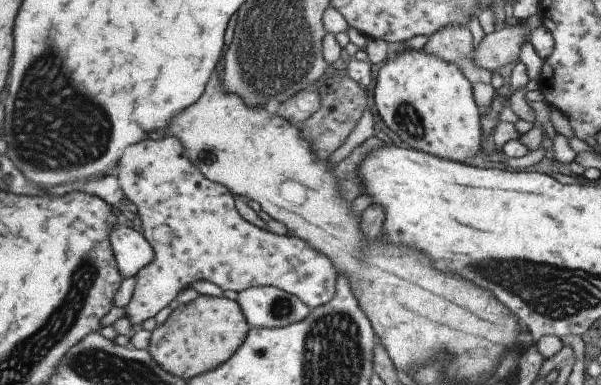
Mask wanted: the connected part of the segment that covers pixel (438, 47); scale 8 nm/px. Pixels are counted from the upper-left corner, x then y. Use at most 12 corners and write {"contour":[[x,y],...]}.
{"contour":[[446,25],[428,37],[422,53],[457,65],[473,53],[465,25]]}

